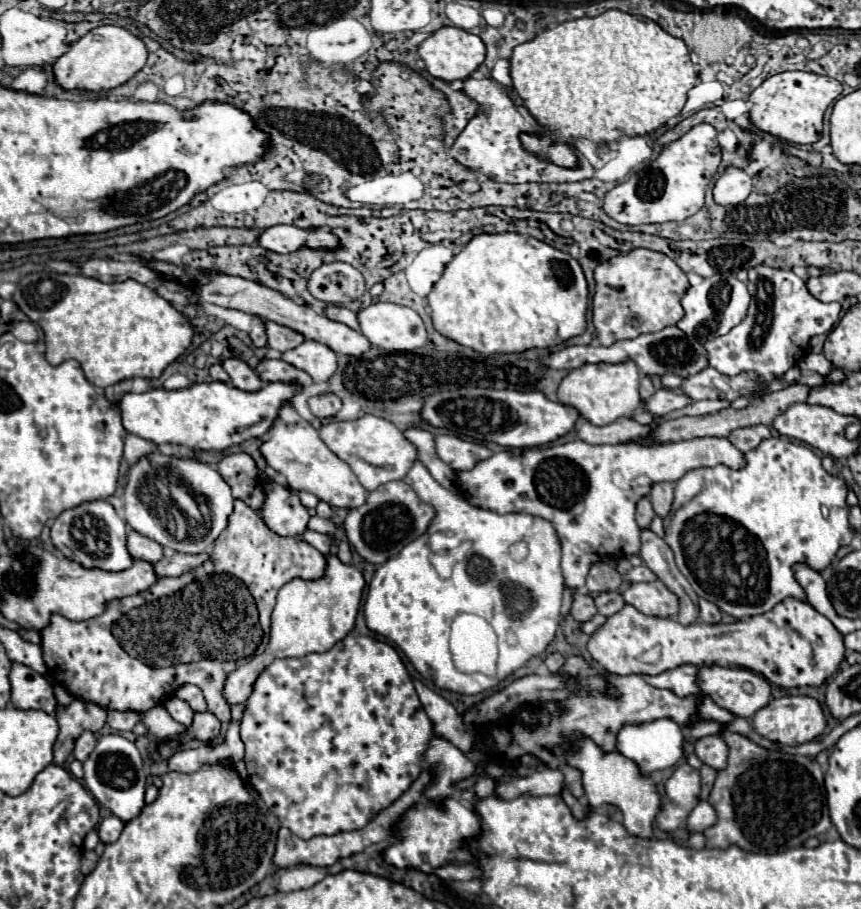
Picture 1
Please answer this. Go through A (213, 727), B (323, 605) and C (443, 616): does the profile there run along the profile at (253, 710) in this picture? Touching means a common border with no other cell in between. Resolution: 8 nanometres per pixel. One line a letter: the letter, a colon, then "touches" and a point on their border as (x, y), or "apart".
A: apart
B: touches (293, 657)
C: touches (389, 643)

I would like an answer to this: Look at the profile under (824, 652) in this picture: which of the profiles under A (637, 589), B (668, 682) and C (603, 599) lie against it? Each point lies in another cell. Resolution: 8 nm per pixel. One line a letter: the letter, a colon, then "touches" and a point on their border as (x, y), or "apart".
A: touches (649, 614)
B: touches (672, 668)
C: touches (616, 612)

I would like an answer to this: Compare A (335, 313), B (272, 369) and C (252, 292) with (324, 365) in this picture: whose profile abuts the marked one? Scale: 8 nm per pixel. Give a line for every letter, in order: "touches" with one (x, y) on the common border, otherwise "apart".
A: apart
B: touches (293, 364)
C: touches (323, 344)

